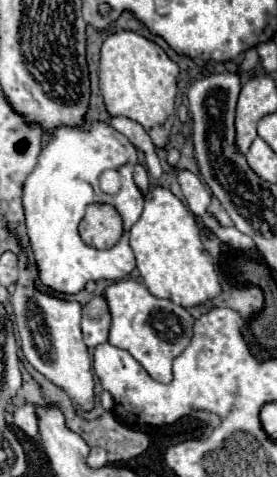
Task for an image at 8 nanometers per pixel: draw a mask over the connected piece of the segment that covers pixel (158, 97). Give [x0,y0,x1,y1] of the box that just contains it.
[99,29,179,149]

